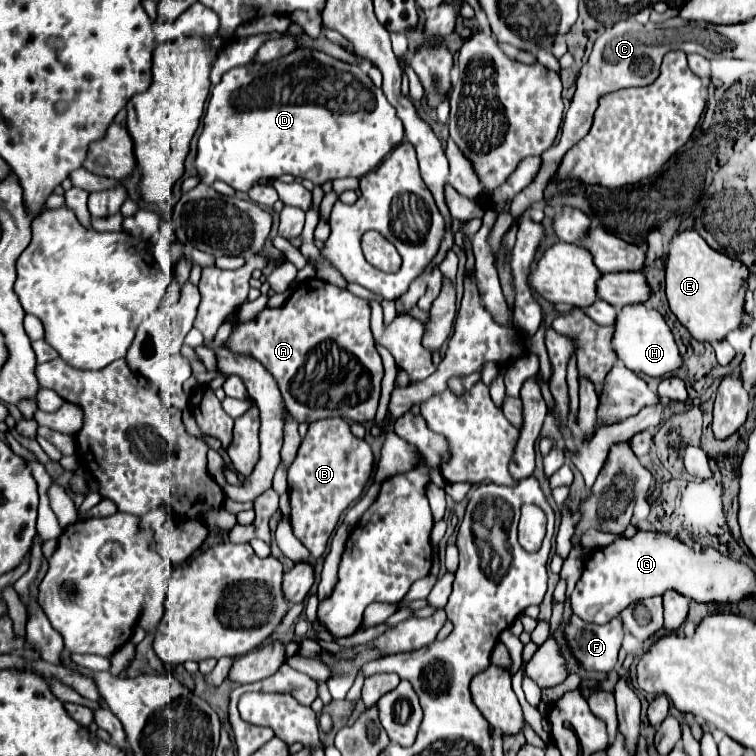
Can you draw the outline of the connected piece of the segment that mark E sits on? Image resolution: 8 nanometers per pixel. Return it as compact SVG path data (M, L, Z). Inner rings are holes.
M695 230L677 232L669 240L665 262L665 290L671 312L691 332L695 340L719 342L731 330L739 328L745 296L745 278L749 270L743 262L713 250Z

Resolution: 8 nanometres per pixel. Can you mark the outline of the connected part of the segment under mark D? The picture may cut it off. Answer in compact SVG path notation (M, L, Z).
M297 48L279 60L267 64L251 62L223 74L207 102L195 166L201 182L211 186L215 180L223 180L241 192L247 192L259 178L275 180L283 174L325 184L335 178L365 176L403 142L403 136L405 130L395 108L357 64L347 64L321 50Z

